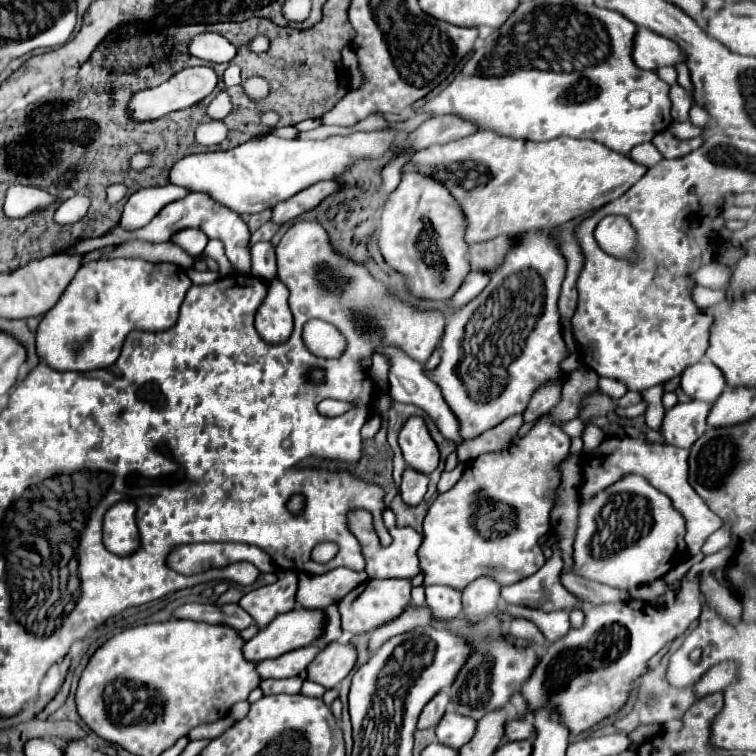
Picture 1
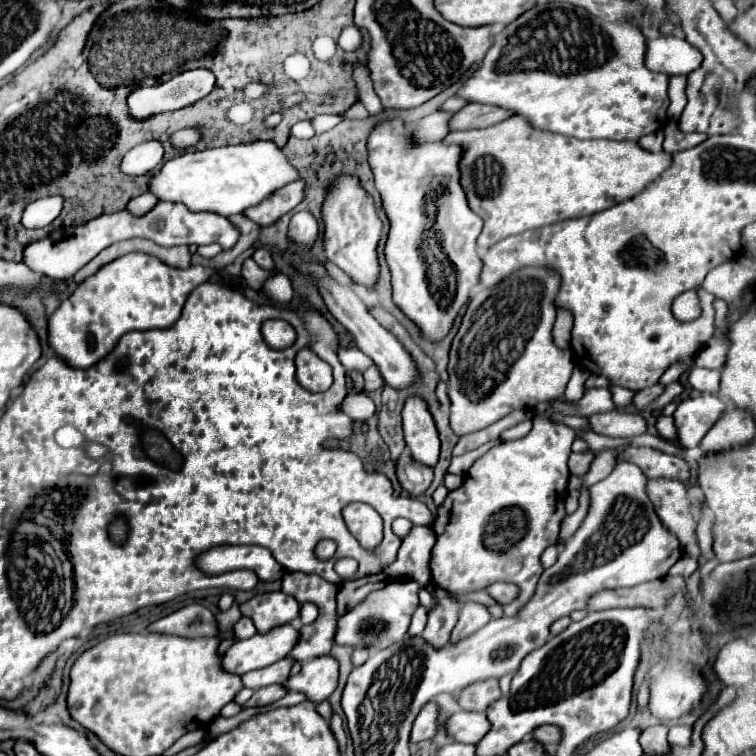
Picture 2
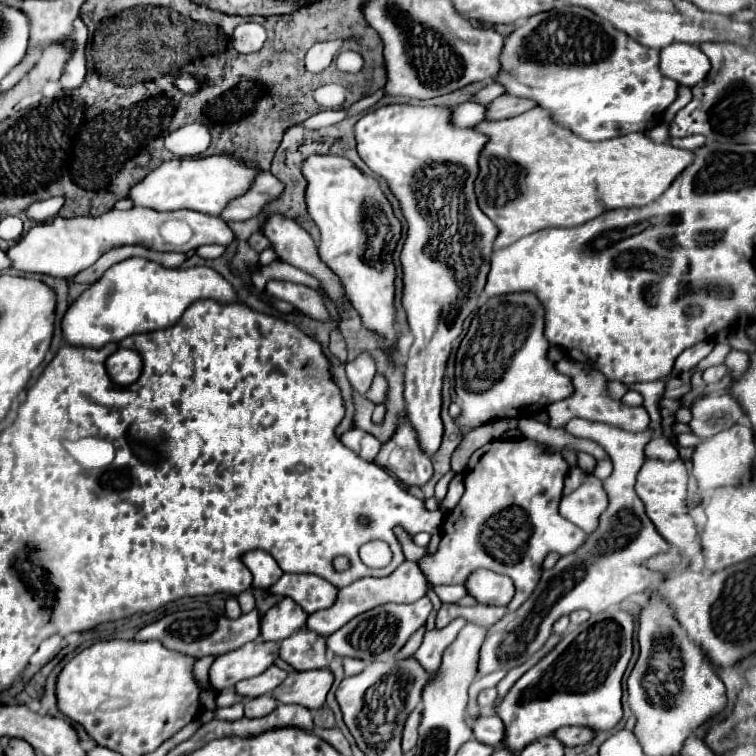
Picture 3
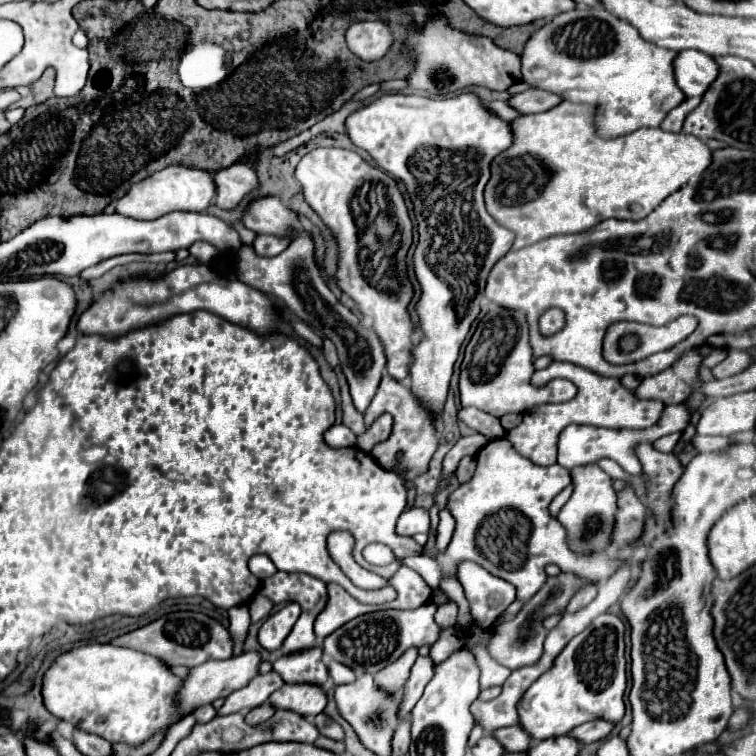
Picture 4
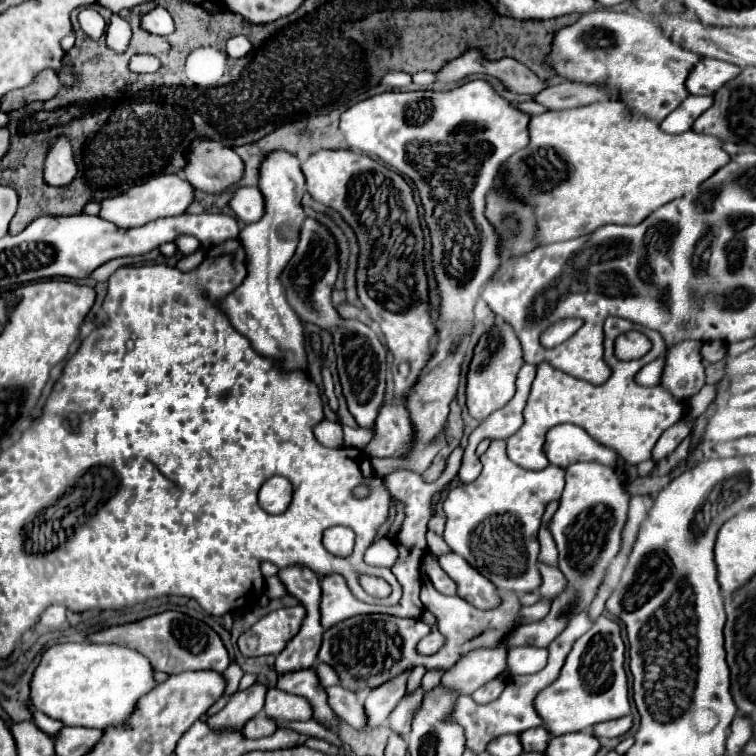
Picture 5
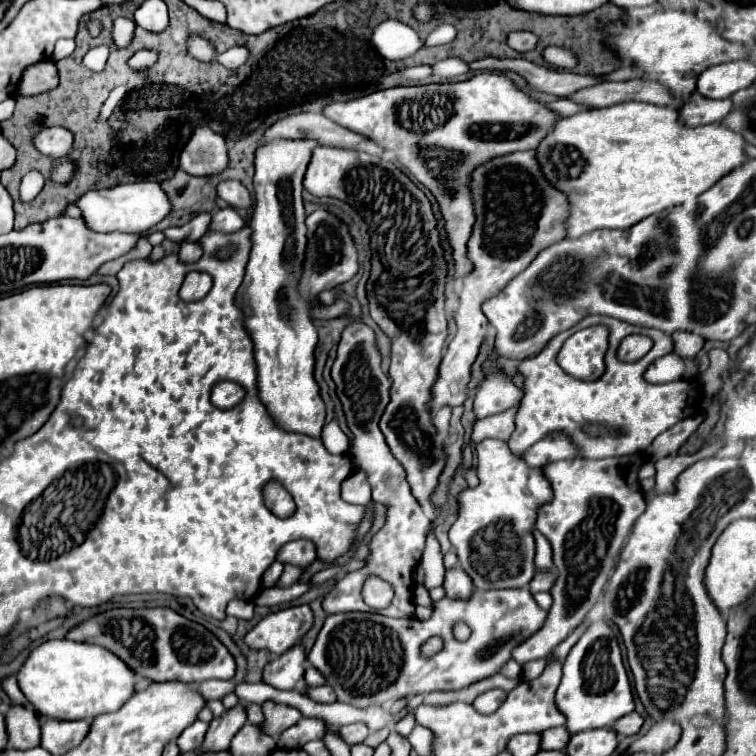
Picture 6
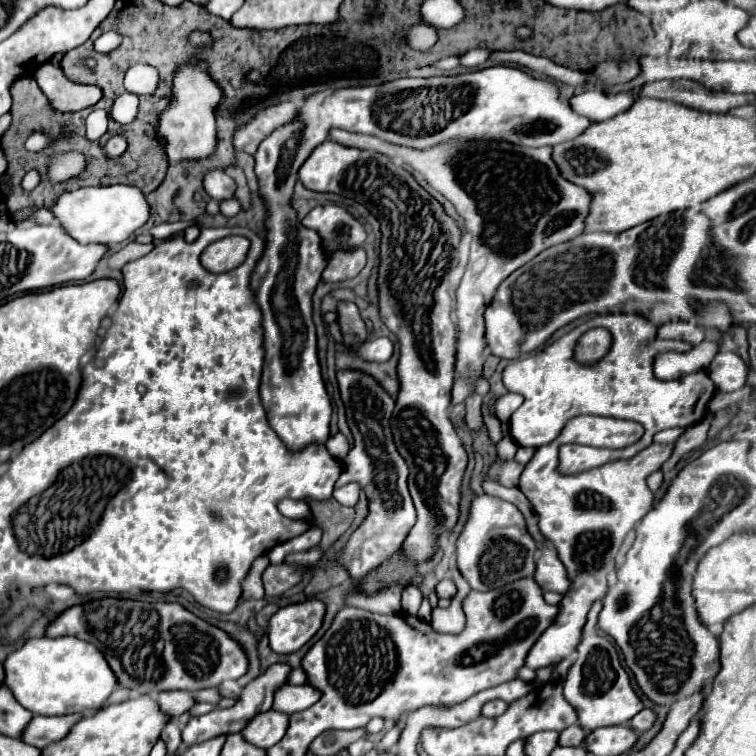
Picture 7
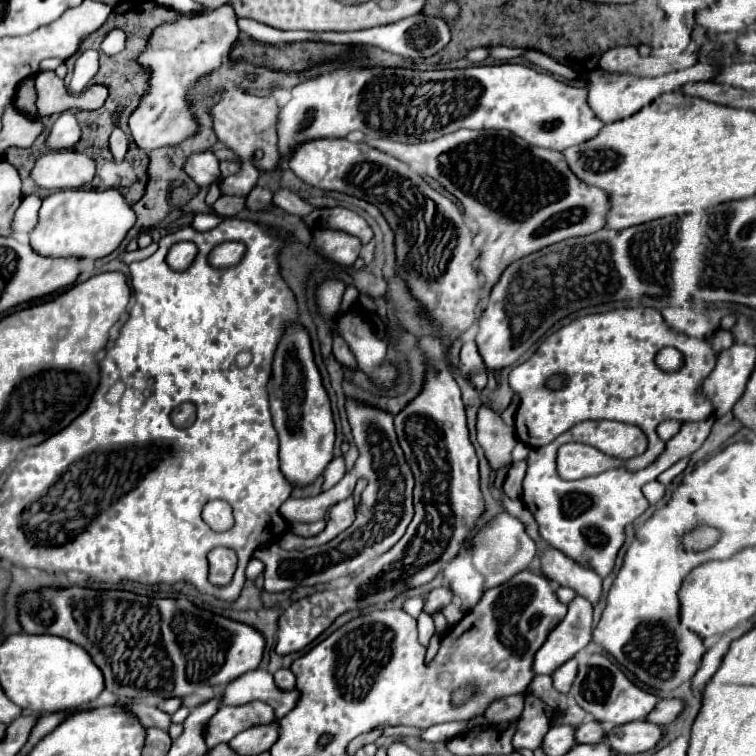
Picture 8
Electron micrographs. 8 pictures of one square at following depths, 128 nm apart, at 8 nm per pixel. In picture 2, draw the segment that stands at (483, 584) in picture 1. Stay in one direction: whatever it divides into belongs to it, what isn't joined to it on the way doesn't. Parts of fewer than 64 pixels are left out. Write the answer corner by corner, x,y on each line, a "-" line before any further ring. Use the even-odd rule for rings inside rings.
466,602
464,606
462,606
462,610
460,610
460,620
458,620
458,624
454,626
454,630
452,630
452,638
450,638
450,642
458,642
458,640
464,640
464,638
468,638
470,634
474,634
474,632
478,632
482,626
486,626
488,622
490,622
490,614
488,614
488,610
486,610
486,606
484,604
476,604
476,602

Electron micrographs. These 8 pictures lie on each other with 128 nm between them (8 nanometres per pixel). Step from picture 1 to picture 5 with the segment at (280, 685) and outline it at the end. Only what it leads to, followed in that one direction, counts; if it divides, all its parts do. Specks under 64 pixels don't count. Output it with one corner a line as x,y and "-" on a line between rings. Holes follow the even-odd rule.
258,714
258,716
254,716
252,720
248,720
248,722
244,724
244,728
242,728
242,736
256,740
256,738
274,734
274,728
276,728
276,722
274,722
274,720
266,718
264,714

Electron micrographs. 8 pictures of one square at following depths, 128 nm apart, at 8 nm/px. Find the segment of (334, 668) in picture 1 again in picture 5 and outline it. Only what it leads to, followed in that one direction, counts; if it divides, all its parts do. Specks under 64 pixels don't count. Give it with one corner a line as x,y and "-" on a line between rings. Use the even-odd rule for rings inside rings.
278,688
268,690
266,694
266,704
264,704
264,714
272,720
310,720
312,710
306,698
286,694

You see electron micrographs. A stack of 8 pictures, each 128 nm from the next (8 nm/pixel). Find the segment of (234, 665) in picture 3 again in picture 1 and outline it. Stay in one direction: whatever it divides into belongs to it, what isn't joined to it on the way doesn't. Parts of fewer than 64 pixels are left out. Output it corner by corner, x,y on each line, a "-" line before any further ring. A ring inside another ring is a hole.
296,608
296,610
288,612
288,614
278,614
266,628
258,630
258,634
244,644
242,652
244,652
246,660
250,660
250,662
262,662
266,658
278,658
278,656
282,656
286,652
310,646
324,632
324,620
326,620
324,610

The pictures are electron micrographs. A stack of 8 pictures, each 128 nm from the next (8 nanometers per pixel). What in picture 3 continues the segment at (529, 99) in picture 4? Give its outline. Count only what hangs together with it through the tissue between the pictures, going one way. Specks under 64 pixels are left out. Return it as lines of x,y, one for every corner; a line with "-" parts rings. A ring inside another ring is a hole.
504,94
504,96
500,96
500,98
496,98
494,102
488,104
488,118
490,118
490,120
512,118
512,116
518,116
518,114
522,114
522,112
526,112
526,110
536,108
536,106
538,106
538,104
534,104
532,100

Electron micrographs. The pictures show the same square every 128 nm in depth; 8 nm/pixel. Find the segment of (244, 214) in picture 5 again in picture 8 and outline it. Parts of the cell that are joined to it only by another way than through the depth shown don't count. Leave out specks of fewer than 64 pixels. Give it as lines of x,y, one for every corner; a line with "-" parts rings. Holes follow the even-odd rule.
198,152
190,156
184,164
184,172
198,184
198,186
210,186
218,182
220,178
220,168
218,168
218,158
212,152

